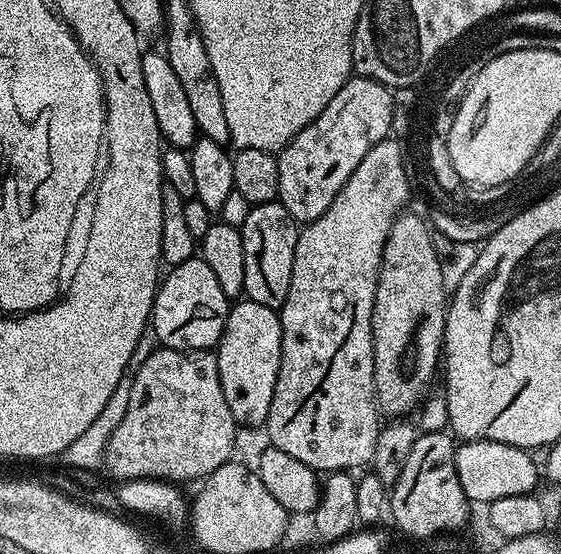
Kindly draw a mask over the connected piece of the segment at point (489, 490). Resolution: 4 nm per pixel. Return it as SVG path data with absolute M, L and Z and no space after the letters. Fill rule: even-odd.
M472 439L463 442L455 450L454 460L460 485L471 504L489 505L492 501L500 501L500 497L531 494L538 483L538 475L540 479L540 467L530 455L533 454L527 448L504 445L500 441Z

